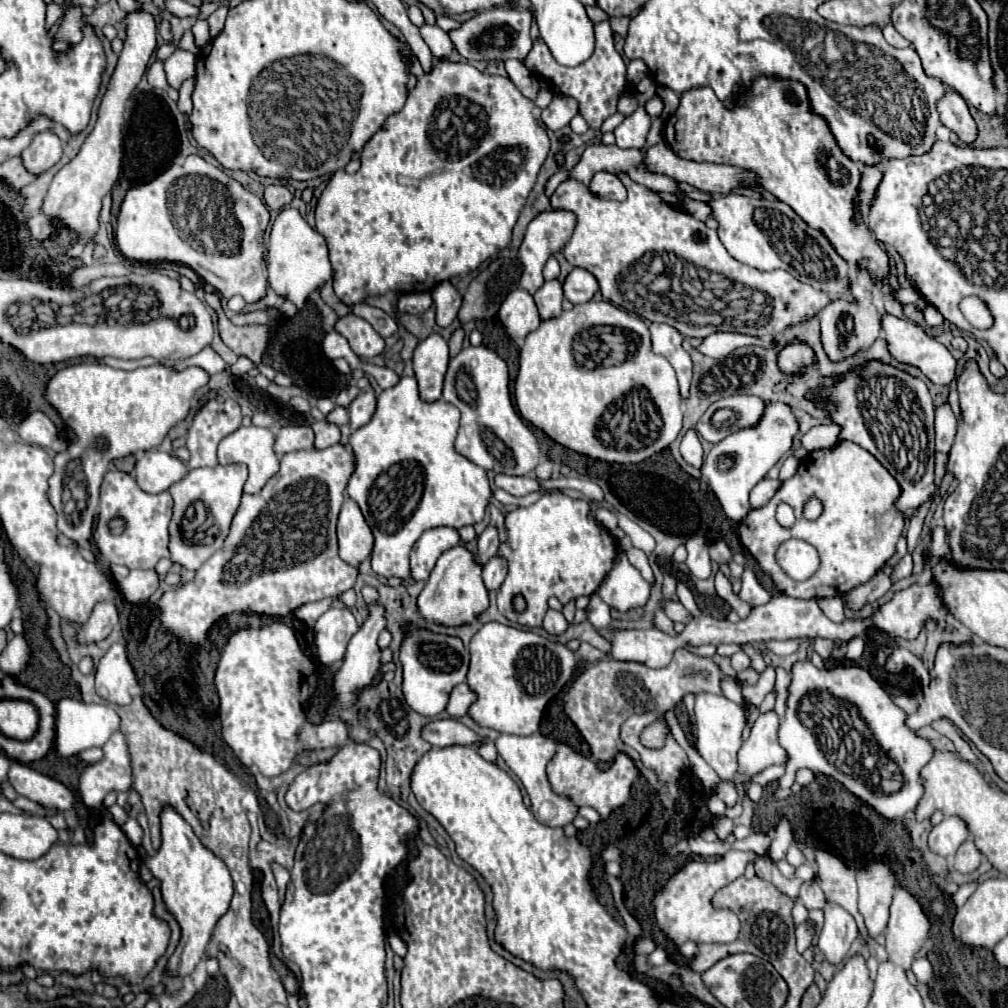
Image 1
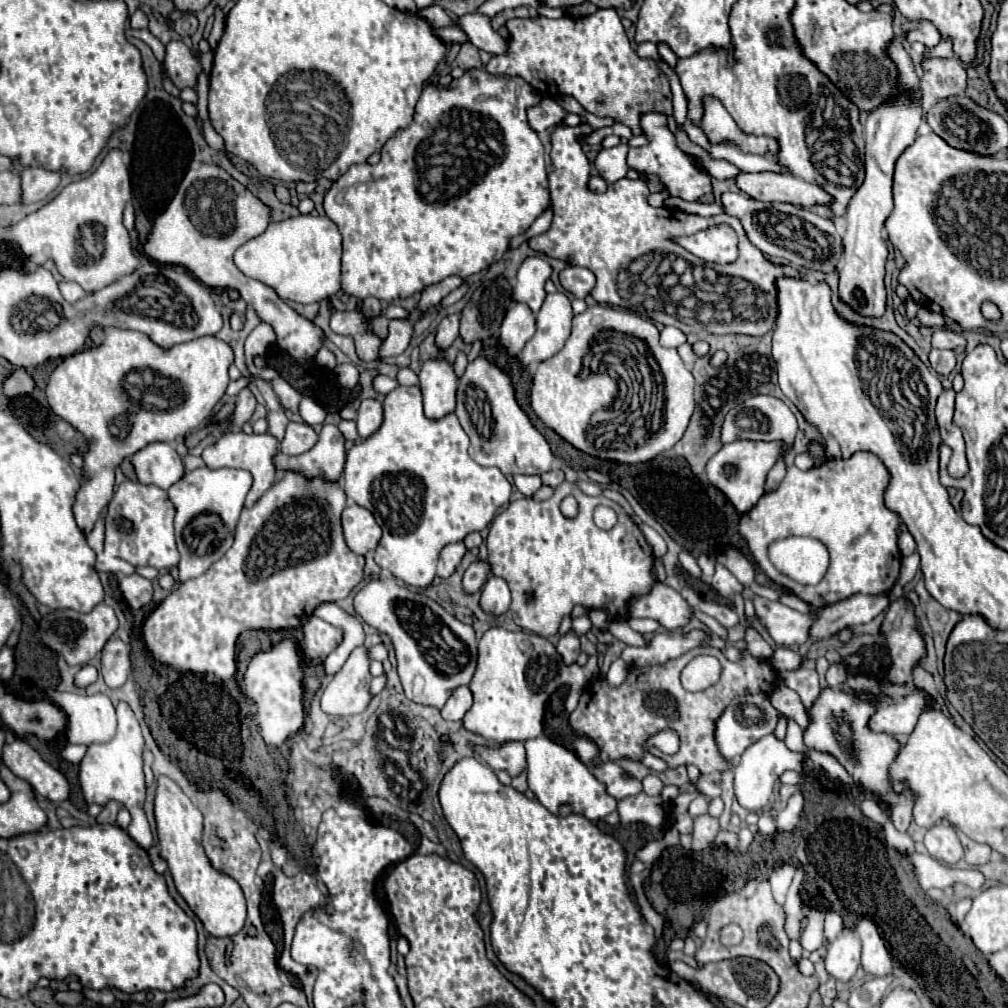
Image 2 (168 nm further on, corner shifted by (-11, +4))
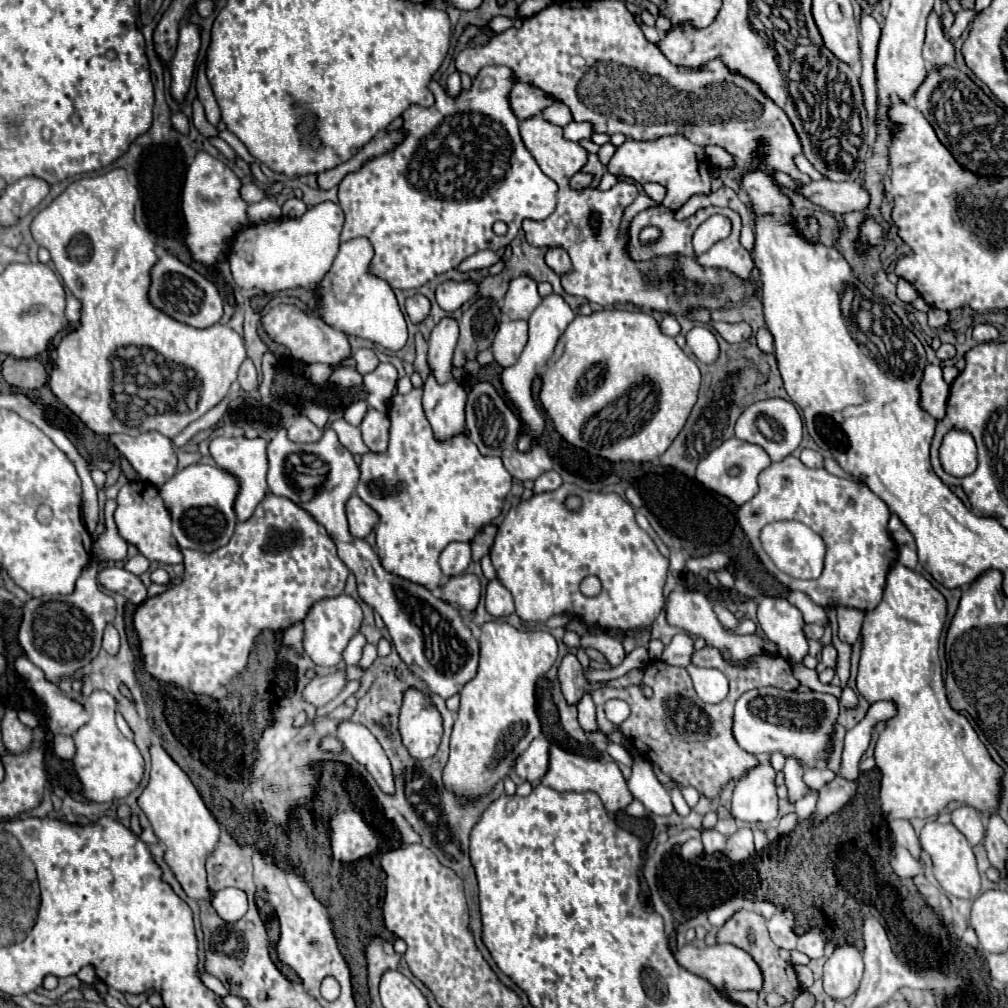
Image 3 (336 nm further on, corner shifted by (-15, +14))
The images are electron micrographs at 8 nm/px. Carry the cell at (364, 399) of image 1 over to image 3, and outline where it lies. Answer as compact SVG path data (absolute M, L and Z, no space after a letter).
M368 409L364 421L360 423L360 431L362 431L362 439L368 445L368 449L372 453L384 453L388 447L388 429L390 429L390 421L386 413Z

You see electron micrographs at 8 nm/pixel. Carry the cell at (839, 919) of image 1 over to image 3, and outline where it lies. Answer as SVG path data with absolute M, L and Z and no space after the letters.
M852 945L836 947L824 965L822 987L834 1001L844 1001L856 993L862 979L862 953Z

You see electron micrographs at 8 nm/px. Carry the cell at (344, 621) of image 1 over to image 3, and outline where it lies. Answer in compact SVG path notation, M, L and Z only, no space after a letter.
M358 633L356 637L352 637L352 641L348 643L348 647L344 649L344 663L346 663L346 665L356 665L356 663L360 661L360 657L362 657L364 645L366 645L364 635Z

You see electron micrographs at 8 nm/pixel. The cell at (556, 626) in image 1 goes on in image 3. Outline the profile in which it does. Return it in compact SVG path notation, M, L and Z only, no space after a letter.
M568 653L562 659L556 677L558 677L562 695L564 695L564 699L566 699L568 705L578 705L580 699L582 699L582 695L586 691L592 691L592 683L586 681L582 665L578 663L576 655L572 655L572 653Z

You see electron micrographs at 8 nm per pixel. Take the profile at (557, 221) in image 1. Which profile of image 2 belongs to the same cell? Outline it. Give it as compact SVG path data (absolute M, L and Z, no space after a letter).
M540 255L528 257L518 269L516 285L514 285L514 299L528 303L532 311L538 313L546 297L544 285L550 279L550 275L552 275L552 265L546 259L542 259Z

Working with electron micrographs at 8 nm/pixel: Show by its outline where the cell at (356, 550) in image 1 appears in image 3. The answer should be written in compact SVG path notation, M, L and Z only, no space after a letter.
M356 493L346 503L346 517L348 517L350 533L360 539L364 539L378 521L376 513L372 513L372 509L368 509L368 505L364 505L364 501L360 501Z

